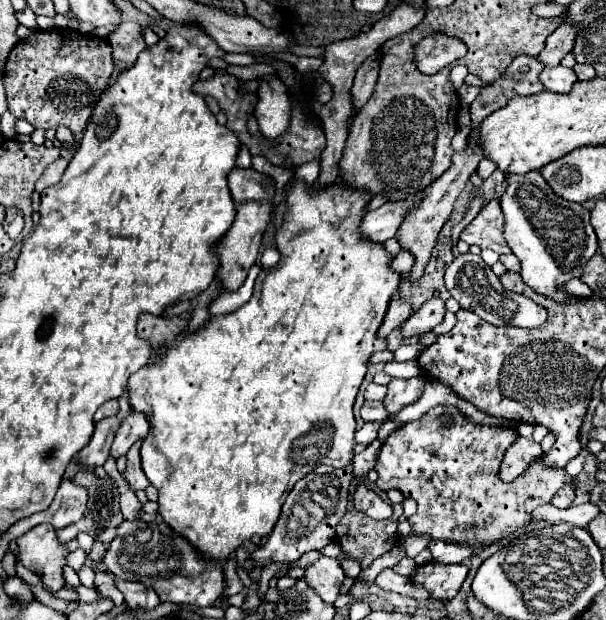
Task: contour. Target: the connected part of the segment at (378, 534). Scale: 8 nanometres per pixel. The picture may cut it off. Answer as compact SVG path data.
M350 501L346 515L336 525L336 543L342 547L346 557L358 559L362 569L398 545L398 517L402 515L402 505L392 507L394 515L390 519L374 521L356 511Z

